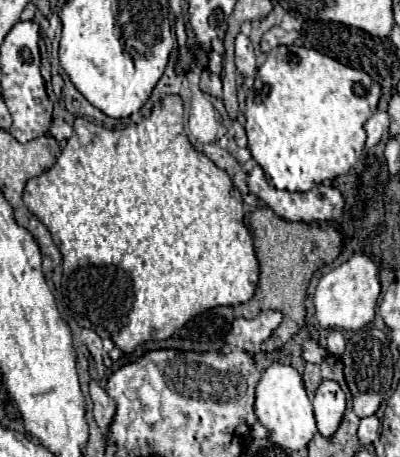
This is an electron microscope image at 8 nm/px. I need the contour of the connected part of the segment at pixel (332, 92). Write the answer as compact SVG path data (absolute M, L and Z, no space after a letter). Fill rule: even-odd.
M297 45L273 47L255 75L255 97L249 97L245 109L245 131L253 159L263 167L267 181L275 189L309 191L323 181L333 181L349 173L365 147L365 123L377 111L381 85L365 71L351 69L315 49Z

